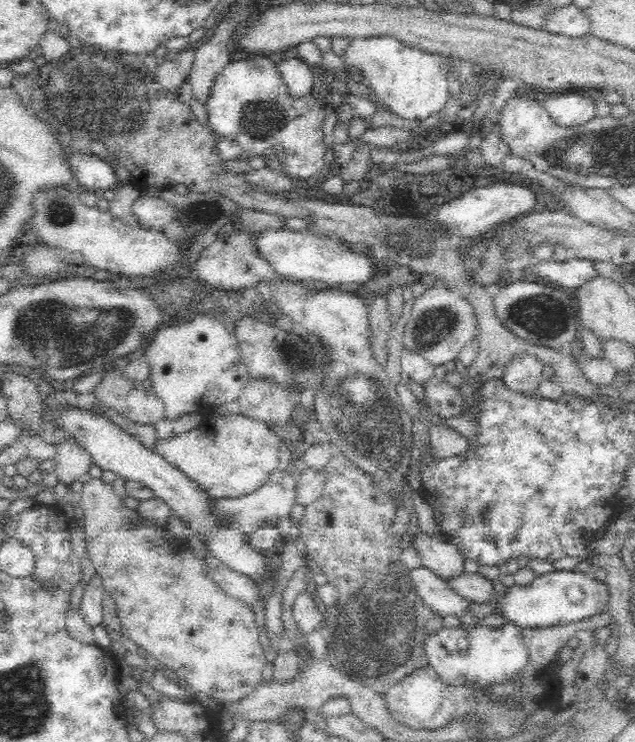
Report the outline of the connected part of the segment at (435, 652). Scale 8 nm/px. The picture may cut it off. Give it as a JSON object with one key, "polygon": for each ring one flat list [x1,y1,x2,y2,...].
{"polygon":[[507,623,502,626,480,627,480,626,461,626,458,628,440,626,438,630,427,631,426,636,422,638,422,652,426,656,427,663,432,665,437,673,441,675,442,680,448,684,462,684,464,680,474,680,478,684,502,684,506,676,512,671,518,670,526,662,526,649,519,644,518,630,520,628,515,624]]}

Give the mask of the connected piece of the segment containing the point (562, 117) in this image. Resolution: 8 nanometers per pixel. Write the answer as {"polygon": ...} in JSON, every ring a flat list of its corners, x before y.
{"polygon":[[560,92,549,96,542,104,558,126,573,127,596,117,598,99,593,92,584,95]]}

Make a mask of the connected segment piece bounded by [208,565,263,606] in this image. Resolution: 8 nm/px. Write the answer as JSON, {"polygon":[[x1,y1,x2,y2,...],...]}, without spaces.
{"polygon":[[219,565,217,568,210,568,208,574,218,586,223,588,226,594,241,599,246,605,254,605,257,599,263,600,259,596,259,589,254,581,228,567]]}

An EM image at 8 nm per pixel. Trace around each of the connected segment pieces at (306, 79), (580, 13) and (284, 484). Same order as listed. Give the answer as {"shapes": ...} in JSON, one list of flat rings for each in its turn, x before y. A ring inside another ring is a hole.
{"shapes":[[[293,57,280,61,275,60,275,67,292,98,310,97,313,84,313,73,310,66]],[[568,4,559,8,555,15,545,22,544,30,552,34,567,37,580,37,591,34,592,21,587,15,587,10]],[[291,460,286,470,276,468,275,472,266,480,258,490,246,494,246,496,235,499,217,499,217,506,224,510,226,515,232,519,234,526,238,531,246,532,250,535,255,529,258,529,264,520,277,520,283,516,289,517,292,506,297,502,297,482,298,473,295,470,296,462]]]}

